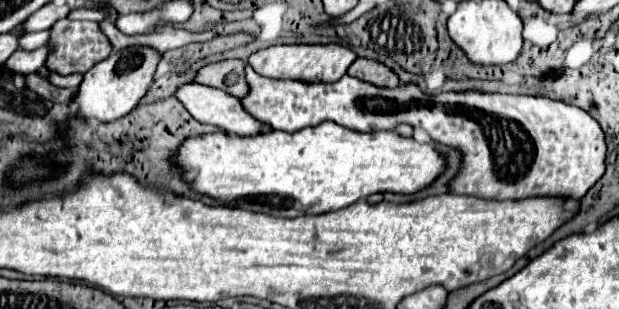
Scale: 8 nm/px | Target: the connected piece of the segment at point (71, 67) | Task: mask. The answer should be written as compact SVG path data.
M69 18L57 20L49 44L53 44L55 50L51 52L45 66L59 74L71 74L71 72L85 74L89 68L93 68L97 62L105 60L111 54L111 44L105 38L105 34L99 30L95 22L87 22L87 20L69 20Z

